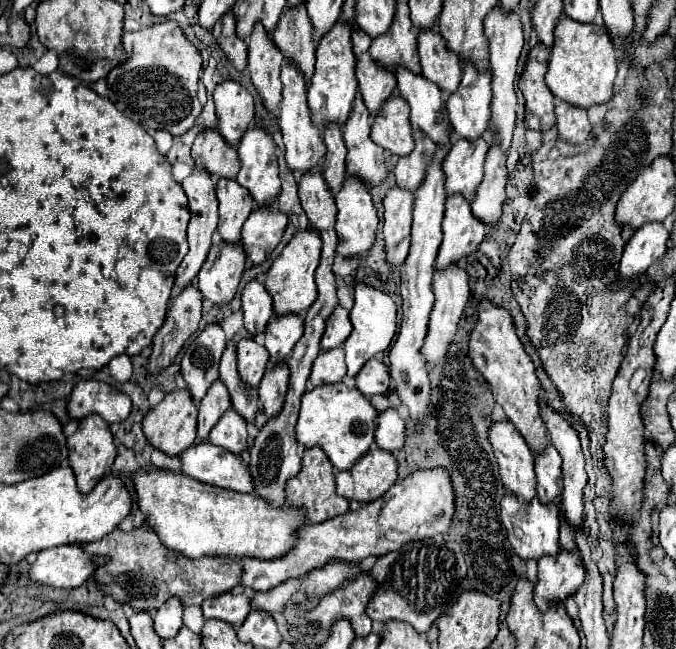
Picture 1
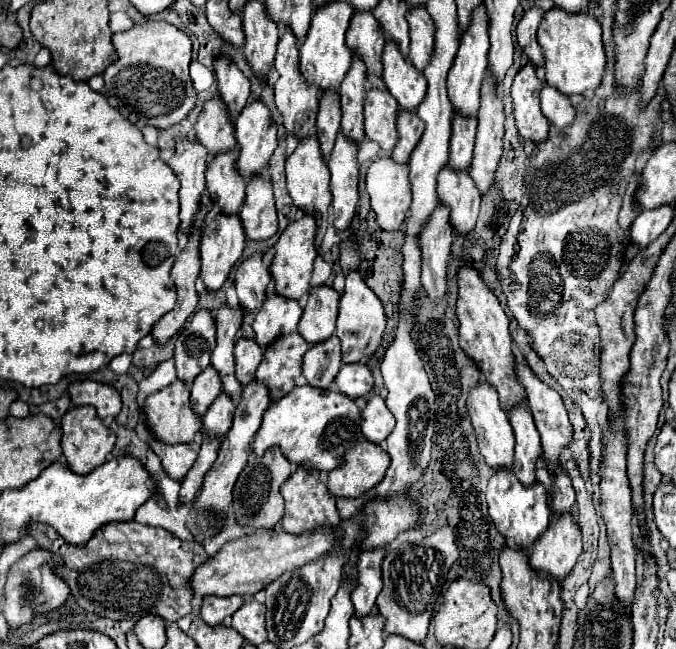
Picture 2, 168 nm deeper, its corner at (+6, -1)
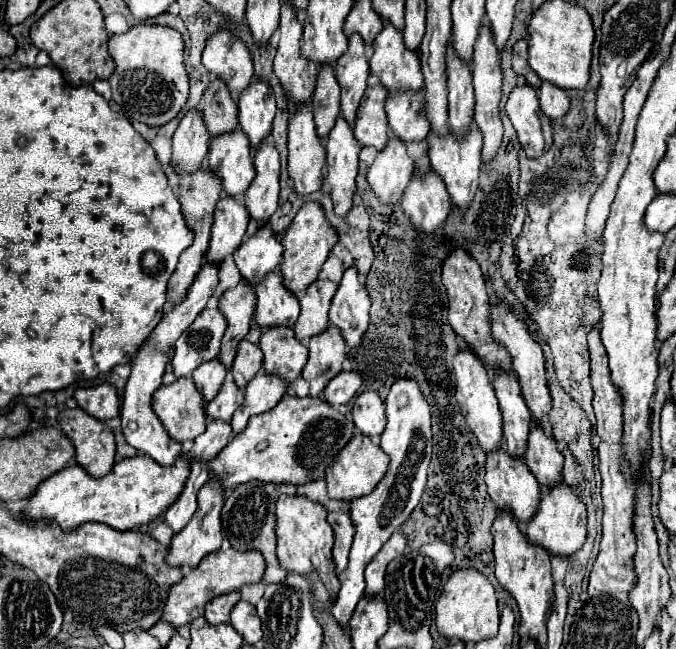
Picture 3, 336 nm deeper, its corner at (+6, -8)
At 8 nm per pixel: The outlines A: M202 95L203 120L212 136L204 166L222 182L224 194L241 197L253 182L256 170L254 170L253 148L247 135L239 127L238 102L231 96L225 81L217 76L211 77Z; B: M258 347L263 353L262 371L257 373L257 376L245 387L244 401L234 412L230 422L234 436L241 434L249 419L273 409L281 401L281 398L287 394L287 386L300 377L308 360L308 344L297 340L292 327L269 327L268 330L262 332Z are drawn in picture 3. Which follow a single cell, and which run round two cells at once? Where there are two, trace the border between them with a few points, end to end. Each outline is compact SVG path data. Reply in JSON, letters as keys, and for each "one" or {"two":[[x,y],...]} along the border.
{"A":{"two":[[239,127],[225,132],[212,136]]},"B":{"two":[[262,370],[266,373],[276,374],[287,385]]}}

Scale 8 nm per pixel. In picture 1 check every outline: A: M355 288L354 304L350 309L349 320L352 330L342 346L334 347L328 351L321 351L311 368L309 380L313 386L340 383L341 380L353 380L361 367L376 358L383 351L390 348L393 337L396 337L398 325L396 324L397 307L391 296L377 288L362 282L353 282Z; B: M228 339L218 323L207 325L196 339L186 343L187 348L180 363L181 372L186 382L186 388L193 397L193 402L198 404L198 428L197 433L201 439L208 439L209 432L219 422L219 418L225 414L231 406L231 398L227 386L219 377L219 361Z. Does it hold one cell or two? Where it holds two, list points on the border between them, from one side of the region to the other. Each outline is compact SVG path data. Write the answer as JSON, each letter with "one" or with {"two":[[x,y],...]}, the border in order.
{"A":{"two":[[342,345],[345,375],[347,378]]},"B":{"two":[[219,379],[217,378],[207,388],[198,403]]}}

